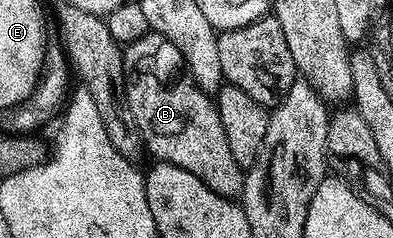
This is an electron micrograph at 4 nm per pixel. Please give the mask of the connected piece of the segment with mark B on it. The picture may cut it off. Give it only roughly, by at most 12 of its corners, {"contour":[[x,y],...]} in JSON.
{"contour":[[152,30],[124,45],[123,104],[154,161],[240,197],[214,97]]}

